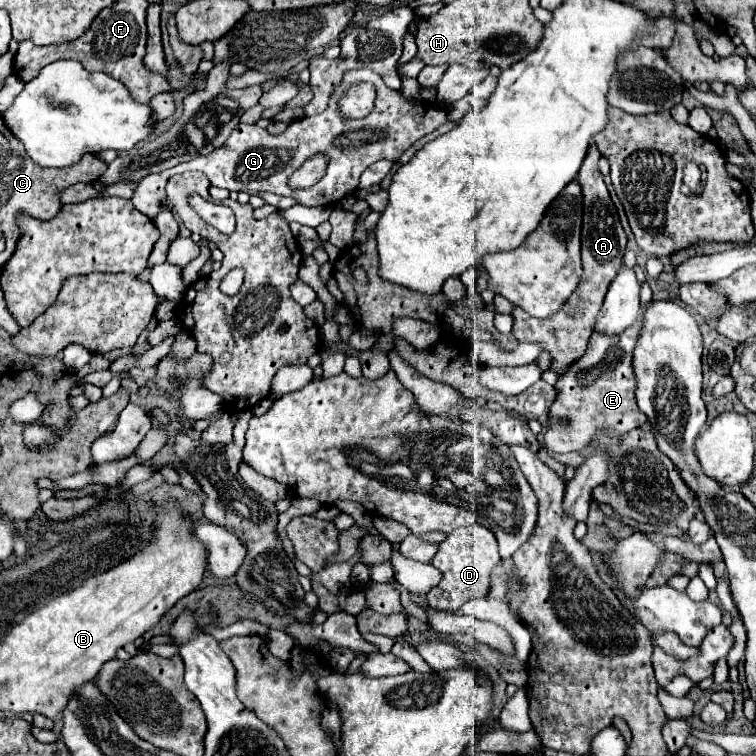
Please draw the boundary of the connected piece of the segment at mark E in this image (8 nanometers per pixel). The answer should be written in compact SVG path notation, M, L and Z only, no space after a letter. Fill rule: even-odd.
M636 320L630 328L626 328L620 334L602 334L602 332L592 332L590 342L588 342L588 350L584 352L582 358L578 358L576 362L572 362L566 372L558 378L556 382L556 400L550 408L550 416L552 416L552 428L546 432L546 448L550 452L572 452L572 450L582 450L594 436L596 430L600 428L612 428L616 434L624 434L632 428L638 428L646 422L646 414L638 408L636 404L636 376L634 376L634 366L632 366L632 352L636 346L636 338L640 334L644 320ZM568 418L570 426L566 428L566 432L562 432L560 428L560 420Z

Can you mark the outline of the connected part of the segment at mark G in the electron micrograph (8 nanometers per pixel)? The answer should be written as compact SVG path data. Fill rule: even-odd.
M352 70L344 76L344 82L335 88L332 93L332 102L328 104L328 110L318 116L304 116L300 120L294 120L288 124L286 132L272 136L260 126L248 126L248 124L238 124L236 130L230 134L226 144L212 154L198 156L190 162L178 164L176 168L164 170L160 174L150 174L146 176L134 190L132 194L132 204L136 210L146 214L148 218L156 218L162 210L168 208L166 204L166 192L164 186L174 174L182 174L186 170L200 170L204 172L212 186L220 186L226 190L234 192L246 192L250 196L262 194L262 192L272 192L280 196L290 196L296 200L298 206L308 206L308 208L336 208L342 198L354 194L358 190L358 178L360 174L374 164L376 160L392 160L398 162L400 156L420 138L432 134L438 126L442 126L448 120L448 114L444 110L432 108L428 104L418 104L412 106L406 102L402 92L390 90L382 78L372 72L372 70ZM358 82L370 82L376 88L376 102L374 110L360 120L344 118L338 108L338 100L354 84ZM316 150L324 150L328 154L328 170L324 178L312 186L312 190L288 190L288 174L308 158L308 154L314 154Z

